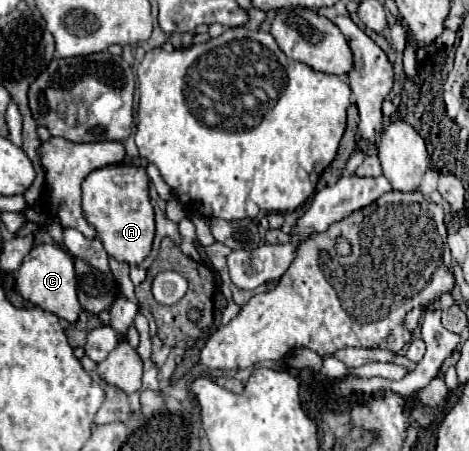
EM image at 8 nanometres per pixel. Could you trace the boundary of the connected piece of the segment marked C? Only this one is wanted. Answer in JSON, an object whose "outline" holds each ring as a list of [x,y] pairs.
{"outline":[[[35,245],[23,259],[23,265],[17,273],[17,289],[23,299],[31,301],[35,307],[43,311],[55,313],[59,319],[67,319],[69,323],[77,321],[81,313],[81,305],[77,301],[77,285],[75,285],[75,269],[73,259],[57,245]]]}

